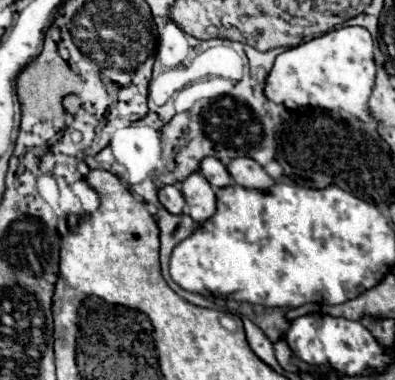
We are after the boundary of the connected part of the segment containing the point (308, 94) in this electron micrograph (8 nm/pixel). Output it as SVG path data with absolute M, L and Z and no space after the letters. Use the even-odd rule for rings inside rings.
M341 27L321 37L315 37L307 43L301 43L293 49L283 51L275 59L275 65L267 77L265 95L275 103L295 103L295 105L307 103L307 105L325 107L325 109L341 107L363 121L371 121L367 119L367 99L373 91L373 83L375 83L375 61L373 61L373 39L369 31L363 27Z

